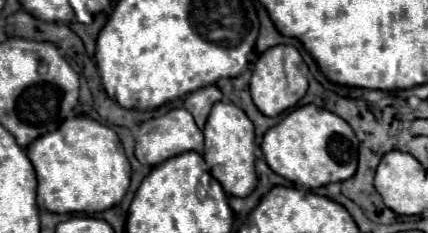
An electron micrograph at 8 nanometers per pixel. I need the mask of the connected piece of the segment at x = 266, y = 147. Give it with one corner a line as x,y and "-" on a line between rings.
316,104
296,108
280,124
270,128
264,134
262,152
276,174
310,190
326,186
328,182
344,182
352,178
358,168
358,138
354,130
346,120

